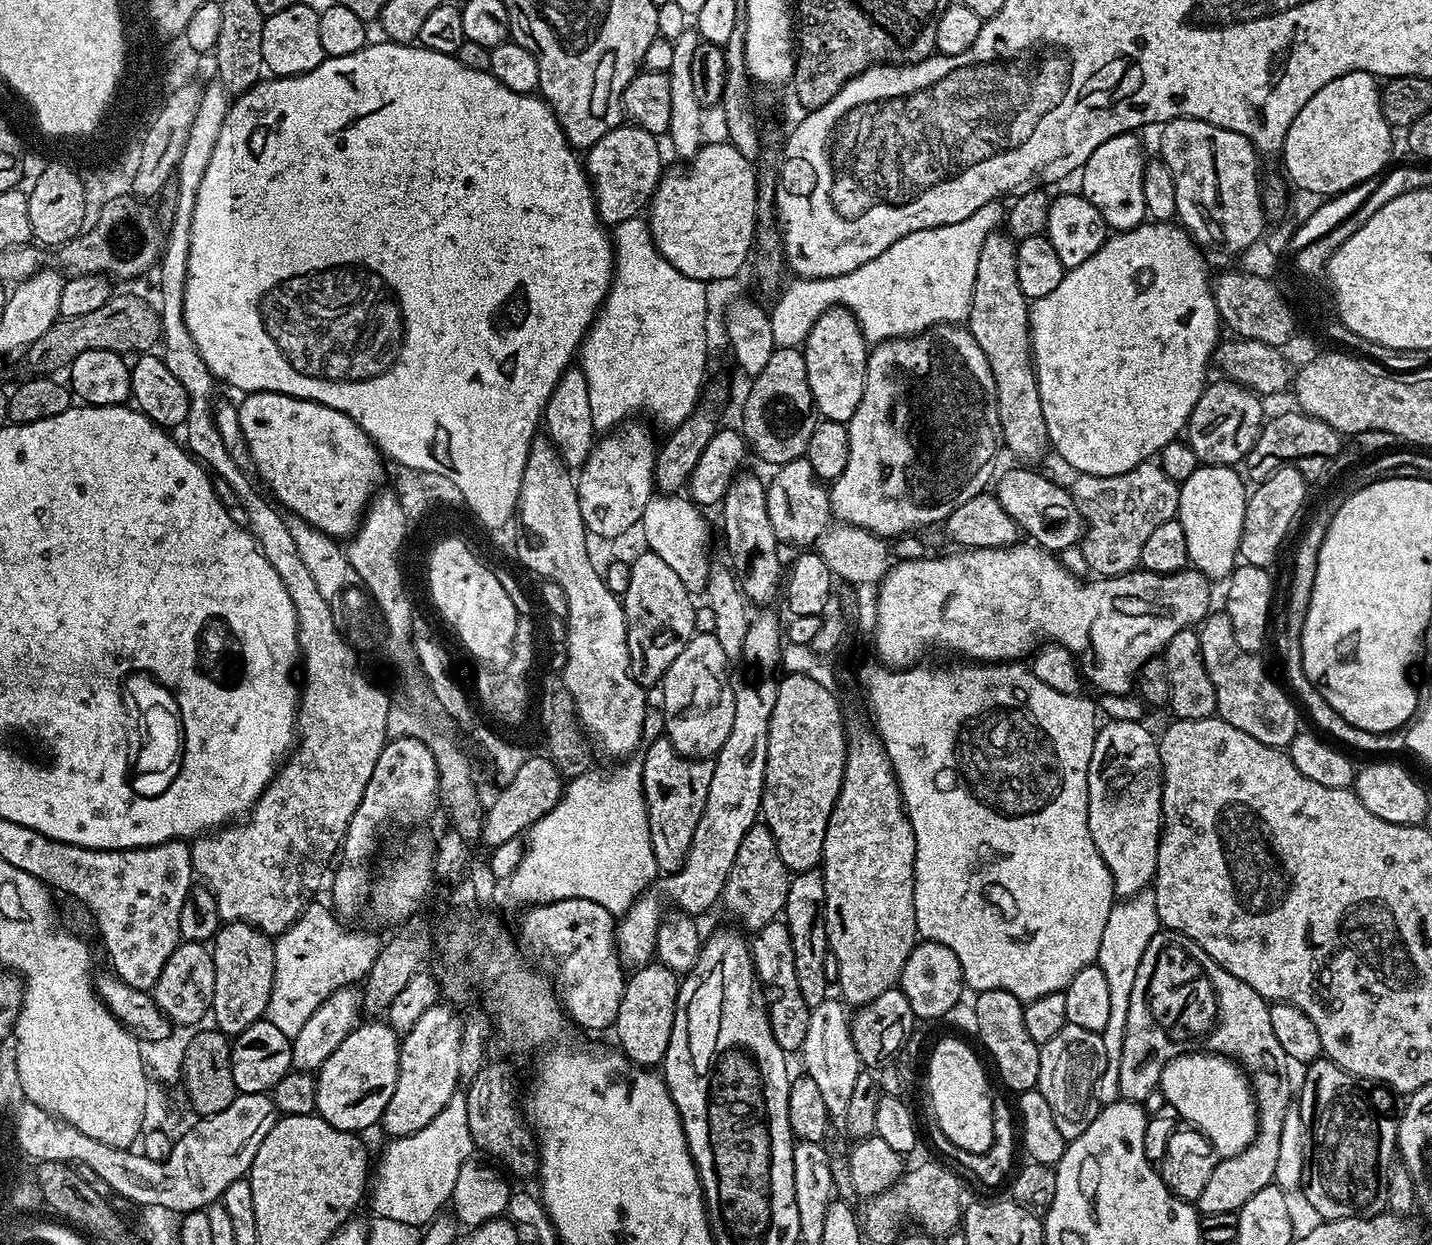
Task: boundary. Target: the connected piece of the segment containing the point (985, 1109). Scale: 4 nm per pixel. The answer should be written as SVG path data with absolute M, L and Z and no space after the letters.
M944 1036L933 1046L928 1056L928 1100L932 1103L935 1127L946 1134L954 1146L970 1154L990 1150L994 1142L994 1095L983 1062L966 1041L956 1036Z

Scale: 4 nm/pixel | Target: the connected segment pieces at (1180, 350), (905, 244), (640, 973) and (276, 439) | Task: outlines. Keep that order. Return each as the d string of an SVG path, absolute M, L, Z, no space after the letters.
M1145 222L1125 232L1109 235L1102 247L1090 254L1086 262L1082 262L1082 266L1074 266L1065 271L1062 282L1058 282L1051 294L1031 301L1028 335L1031 336L1031 360L1048 431L1048 444L1073 468L1073 473L1085 476L1126 474L1126 470L1134 470L1134 466L1151 461L1171 440L1177 439L1187 429L1190 414L1204 393L1209 379L1208 364L1210 368L1216 346L1222 340L1222 321L1212 297L1213 285L1210 276L1208 280L1208 264L1203 254L1201 245L1183 227L1172 222Z
M991 200L986 206L974 210L970 218L962 218L962 222L914 230L914 234L898 238L890 250L882 250L878 258L870 258L870 262L858 266L858 270L850 274L789 279L775 297L776 305L770 308L770 330L776 347L803 345L821 316L836 309L852 312L864 339L869 342L916 336L936 325L967 321L978 256L983 240L1005 219L1006 208L1002 205L1000 200Z
M659 962L635 969L627 977L622 994L622 1006L618 1006L618 1018L614 1025L619 1051L634 1064L651 1069L663 1065L666 1046L670 1046L670 1034L674 1030L674 1014L678 1002L681 977Z
M250 392L239 401L241 434L248 444L255 471L276 487L275 503L295 514L309 526L333 538L348 538L360 521L374 493L385 483L382 455L376 443L346 414L313 400L287 396L281 392Z

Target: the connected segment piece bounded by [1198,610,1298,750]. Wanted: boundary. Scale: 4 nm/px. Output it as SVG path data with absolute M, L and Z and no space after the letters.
M1209 611L1200 621L1198 631L1202 646L1202 662L1206 666L1206 674L1210 674L1210 682L1214 682L1216 710L1220 719L1230 722L1234 730L1242 730L1242 734L1258 738L1258 742L1266 746L1287 749L1298 731L1297 705L1293 697L1287 691L1284 693L1272 681L1272 676L1264 669L1259 655L1242 650L1242 646L1238 646L1238 641L1234 639L1234 626L1230 626L1227 612Z

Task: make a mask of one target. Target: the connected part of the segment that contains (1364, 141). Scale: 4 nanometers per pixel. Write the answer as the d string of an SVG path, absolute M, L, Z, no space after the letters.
M1368 72L1342 74L1326 82L1326 86L1322 86L1322 90L1318 90L1318 94L1314 94L1314 98L1310 98L1302 110L1298 110L1294 122L1290 122L1290 130L1286 130L1282 157L1284 156L1284 168L1288 171L1287 179L1292 179L1302 191L1313 192L1317 198L1329 198L1348 191L1367 179L1379 177L1389 167L1394 135L1392 125L1384 121L1380 90L1377 77Z

